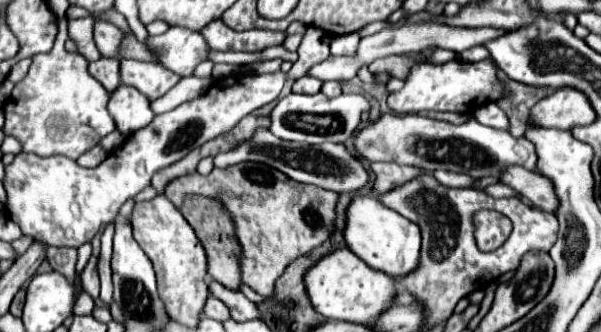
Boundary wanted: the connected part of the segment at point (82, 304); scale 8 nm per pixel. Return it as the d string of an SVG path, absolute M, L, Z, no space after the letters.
M79 289L79 295L77 295L77 303L75 303L73 313L75 315L91 315L93 307L95 307L95 301L91 299L91 295L85 289Z

